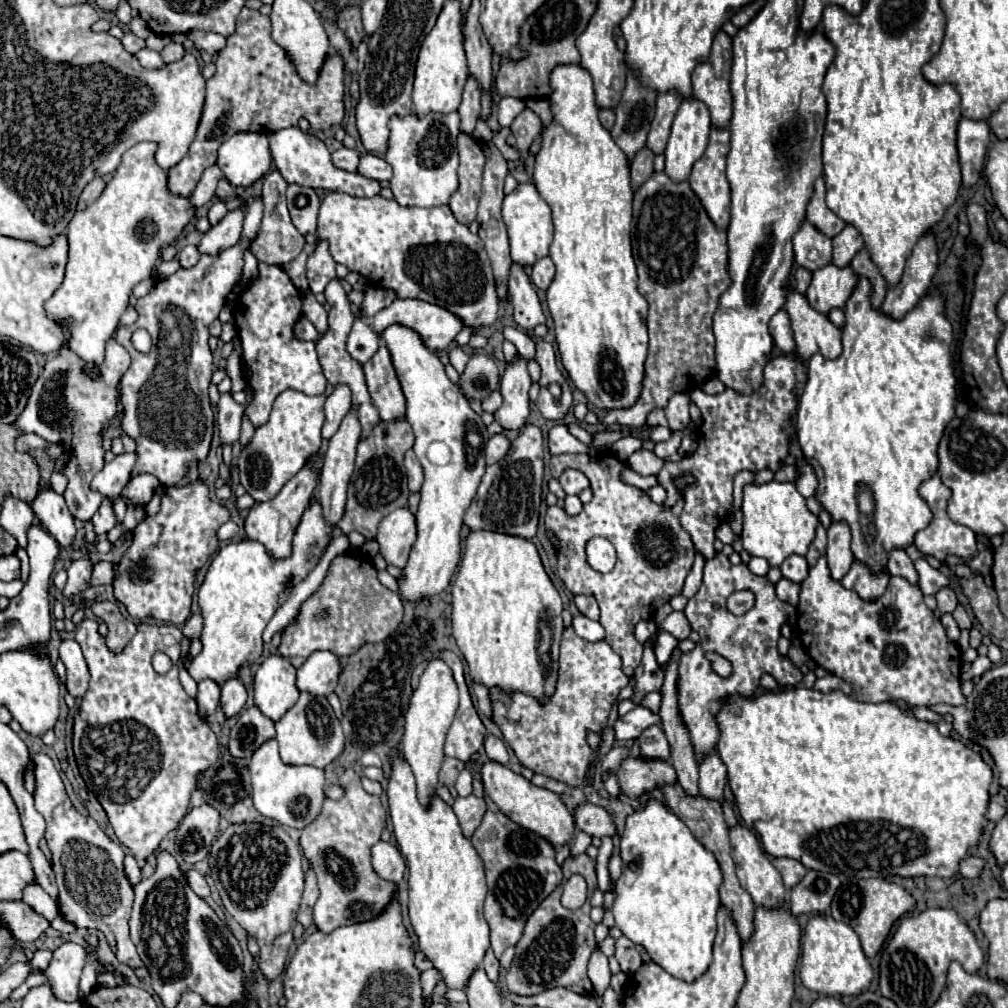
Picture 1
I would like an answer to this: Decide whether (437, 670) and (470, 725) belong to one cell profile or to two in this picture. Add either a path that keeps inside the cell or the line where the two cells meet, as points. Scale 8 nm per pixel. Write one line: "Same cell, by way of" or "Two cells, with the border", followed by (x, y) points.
Two cells, with the border (436, 656), (448, 663), (459, 690), (457, 714), (454, 716), (445, 737), (443, 747), (445, 757)

